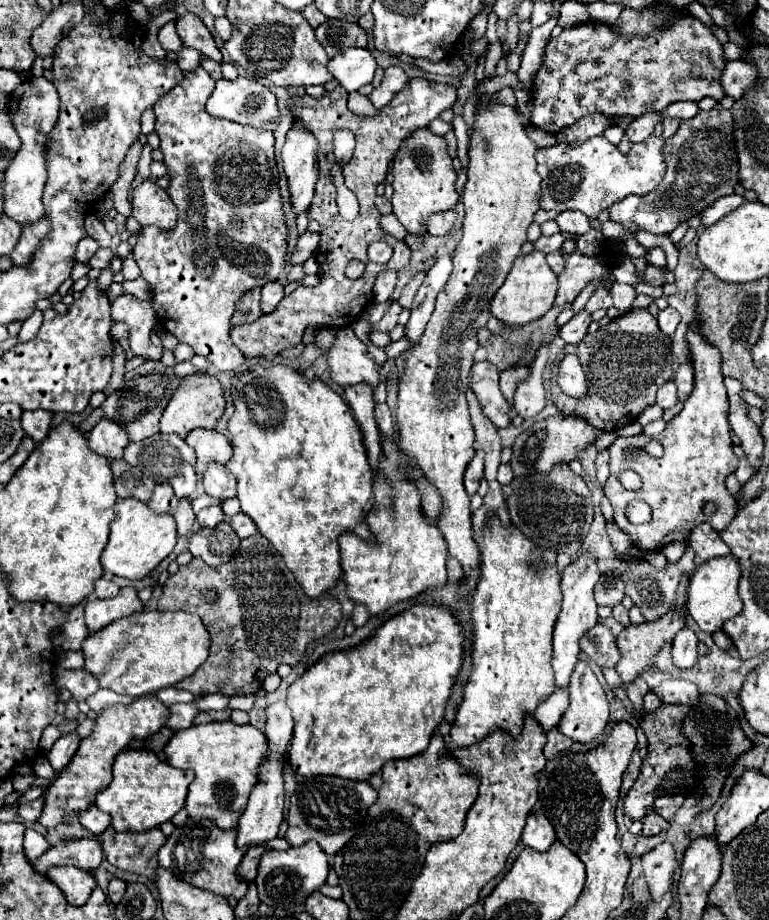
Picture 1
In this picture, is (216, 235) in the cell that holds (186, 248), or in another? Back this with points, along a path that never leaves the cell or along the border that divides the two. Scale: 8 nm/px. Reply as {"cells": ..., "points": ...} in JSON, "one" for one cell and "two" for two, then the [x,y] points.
{"cells":"one","points":[[201,242]]}

